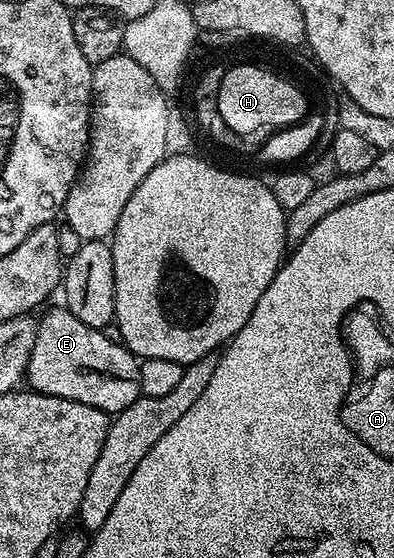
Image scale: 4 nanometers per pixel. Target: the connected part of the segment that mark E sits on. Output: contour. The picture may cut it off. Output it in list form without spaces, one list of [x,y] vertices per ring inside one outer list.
[[[58,306],[52,311],[44,310],[43,319],[41,315],[38,320],[39,332],[27,363],[26,386],[42,395],[81,401],[81,405],[93,405],[108,413],[118,413],[133,405],[141,394],[137,356],[123,344],[110,342],[100,328],[77,321],[66,306]]]

